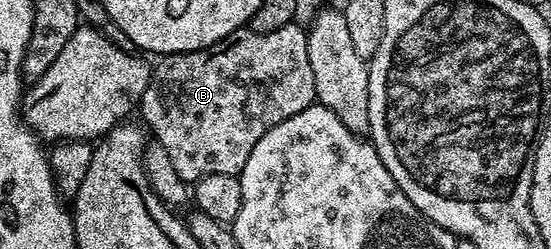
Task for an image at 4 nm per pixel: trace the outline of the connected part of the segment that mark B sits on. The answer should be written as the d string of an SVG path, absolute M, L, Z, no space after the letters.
M292 22L281 30L255 32L244 26L219 44L192 52L173 52L162 57L154 69L141 101L146 127L156 132L158 143L169 150L177 174L188 182L209 174L238 176L253 154L257 142L273 126L316 103L315 78L309 60L307 32Z

